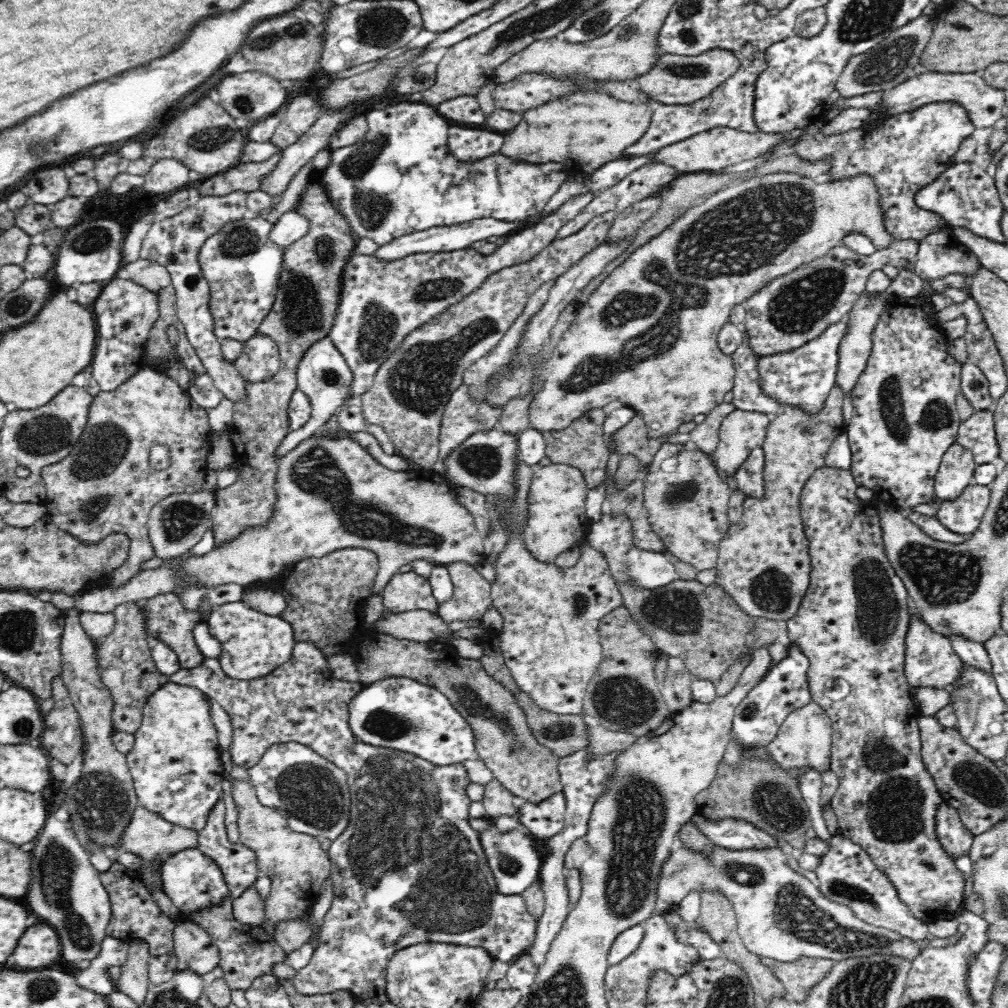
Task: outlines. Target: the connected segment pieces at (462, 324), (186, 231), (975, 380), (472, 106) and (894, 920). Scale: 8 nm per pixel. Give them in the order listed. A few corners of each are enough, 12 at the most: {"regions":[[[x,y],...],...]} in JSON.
{"regions":[[[608,209],[406,336],[357,397],[434,471],[449,396],[527,298],[605,242]],[[244,192],[206,196],[148,225],[140,258],[168,268],[177,317],[214,385],[245,392],[224,358],[198,256],[249,216]],[[961,365],[961,392],[975,411],[993,409],[989,380]],[[458,96],[436,110],[440,120],[484,127],[476,96]],[[840,834],[815,870],[824,895],[921,944],[929,926]]]}

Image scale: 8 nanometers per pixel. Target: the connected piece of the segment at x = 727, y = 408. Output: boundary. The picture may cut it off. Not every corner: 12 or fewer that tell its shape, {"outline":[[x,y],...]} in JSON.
{"outline":[[720,403],[686,438],[708,455],[718,446],[722,419],[735,410]]}

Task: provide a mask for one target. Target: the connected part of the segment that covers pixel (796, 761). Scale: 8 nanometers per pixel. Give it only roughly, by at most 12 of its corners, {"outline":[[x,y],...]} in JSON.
{"outline":[[814,701],[767,744],[785,769],[831,768],[833,726]]}

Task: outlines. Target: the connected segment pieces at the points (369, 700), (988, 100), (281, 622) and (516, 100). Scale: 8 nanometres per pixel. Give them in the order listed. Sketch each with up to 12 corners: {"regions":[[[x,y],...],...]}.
{"regions":[[[412,677],[349,704],[362,742],[436,766],[476,758],[470,723]],[[924,72],[882,92],[887,115],[936,102],[998,127],[1006,92],[980,73]],[[244,601],[215,607],[207,623],[232,678],[264,676],[296,642],[282,616]],[[522,74],[492,92],[496,109],[522,113],[562,93],[569,80]]]}

